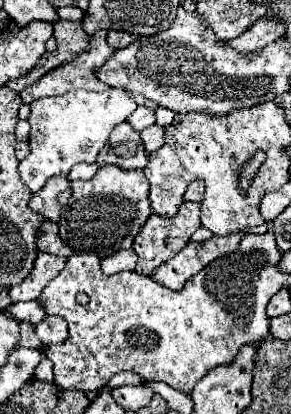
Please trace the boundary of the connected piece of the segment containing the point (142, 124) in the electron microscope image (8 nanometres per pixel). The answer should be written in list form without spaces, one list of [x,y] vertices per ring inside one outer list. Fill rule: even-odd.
[[[139,105],[139,107],[131,113],[131,117],[129,117],[127,121],[131,123],[131,127],[135,127],[137,131],[141,131],[141,129],[145,129],[145,127],[149,127],[149,125],[155,123],[155,111],[151,111],[151,109],[145,107],[145,105]]]

